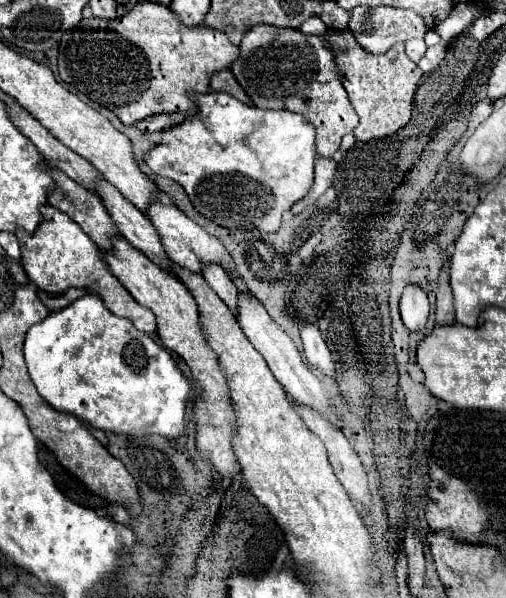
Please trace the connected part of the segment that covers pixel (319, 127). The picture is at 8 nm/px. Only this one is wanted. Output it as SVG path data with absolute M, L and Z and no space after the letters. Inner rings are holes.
M253 26L241 40L239 58L231 64L231 72L255 106L265 108L265 110L285 108L289 112L303 114L315 126L315 146L317 146L319 156L331 158L339 150L341 138L347 132L353 132L353 128L357 126L357 114L347 98L347 92L343 90L337 66L333 62L333 54L319 36L309 36L295 28Z

